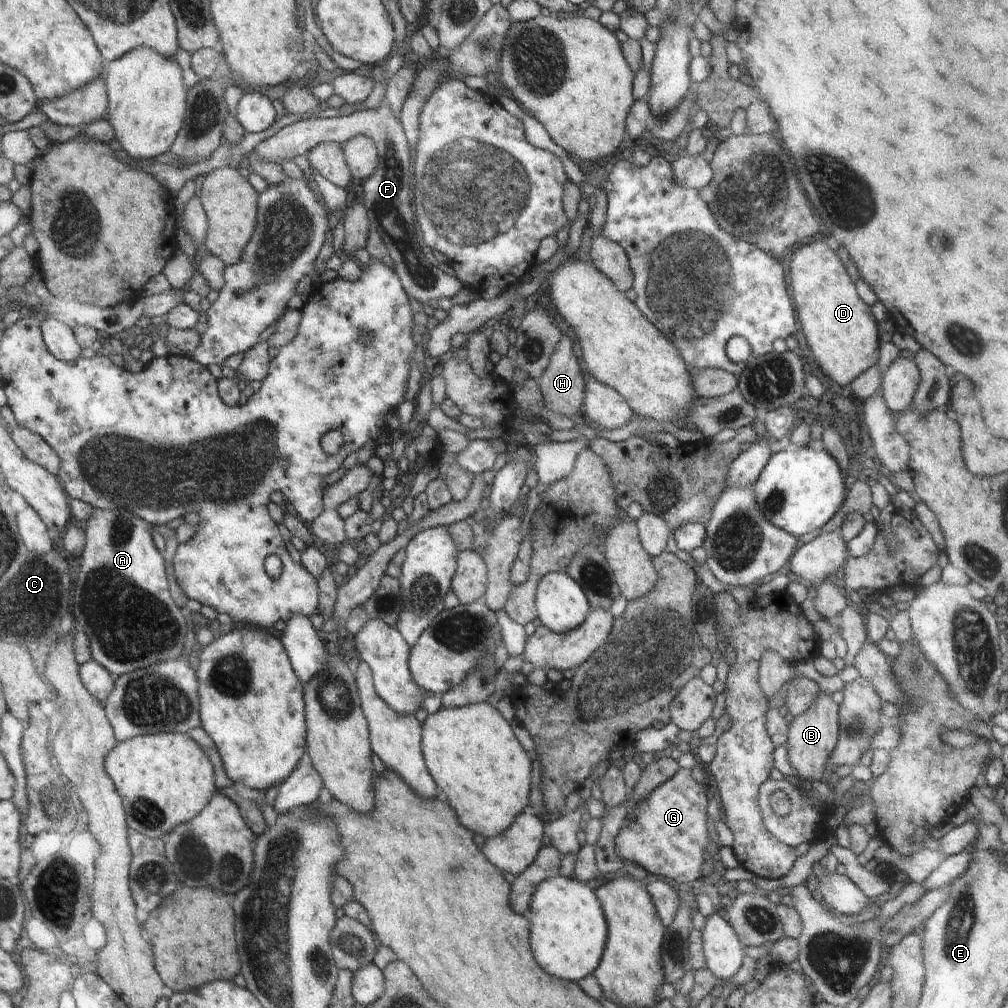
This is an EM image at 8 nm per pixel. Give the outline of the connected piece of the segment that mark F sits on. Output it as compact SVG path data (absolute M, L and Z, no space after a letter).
M383 99L374 109L362 109L347 116L332 118L310 118L285 126L274 136L258 143L254 148L257 158L267 158L280 166L283 160L292 160L298 155L307 154L317 144L325 142L346 142L358 135L364 135L374 140L378 147L379 166L362 184L363 193L360 195L362 204L367 210L369 226L376 228L384 244L387 246L389 257L394 261L393 271L402 280L404 292L410 298L428 304L428 300L452 298L462 290L463 284L438 267L433 266L422 253L418 245L417 234L414 230L414 210L410 206L410 193L414 187L414 170L410 167L409 144L401 123L401 118L391 109L389 102Z

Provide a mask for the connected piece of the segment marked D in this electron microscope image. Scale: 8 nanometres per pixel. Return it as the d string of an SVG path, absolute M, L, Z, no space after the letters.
M826 239L809 242L793 252L792 260L790 260L790 282L792 282L796 310L799 310L800 326L812 350L812 356L825 376L847 390L849 383L868 370L878 360L878 354L880 354L878 330L876 330L877 320L874 320L872 310L858 298L848 272L844 270L838 256L828 248Z

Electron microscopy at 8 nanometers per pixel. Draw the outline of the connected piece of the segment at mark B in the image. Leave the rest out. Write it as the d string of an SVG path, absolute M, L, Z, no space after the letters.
M819 689L817 699L810 709L805 713L794 716L787 730L787 741L785 747L791 765L798 771L798 777L814 782L824 781L827 773L824 766L828 762L828 756L832 756L835 750L838 736L838 704L832 700L832 695Z

